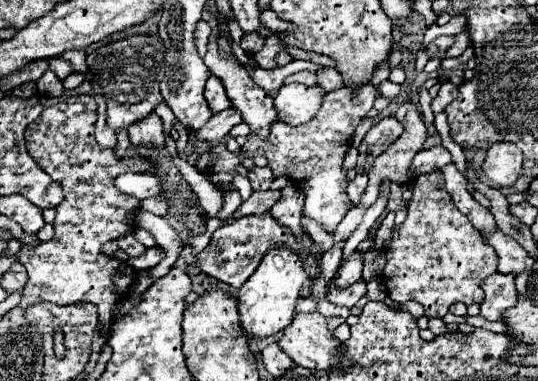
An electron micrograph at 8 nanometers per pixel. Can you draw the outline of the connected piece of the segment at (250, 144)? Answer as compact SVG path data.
M373 85L361 87L357 91L347 91L347 87L331 91L323 97L323 103L317 115L303 125L287 125L283 121L275 121L271 127L271 135L265 143L259 143L255 135L247 135L243 151L261 149L269 161L273 177L287 175L305 193L305 209L303 215L315 223L319 223L327 233L333 233L341 223L345 213L351 207L351 201L345 193L347 173L343 171L343 157L349 149L351 135L363 115L373 107L377 91Z

